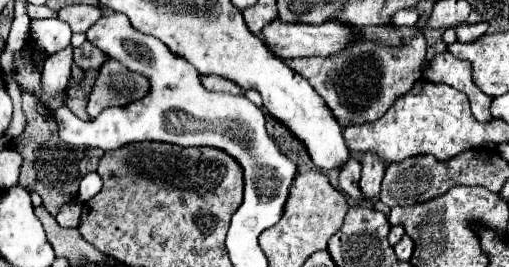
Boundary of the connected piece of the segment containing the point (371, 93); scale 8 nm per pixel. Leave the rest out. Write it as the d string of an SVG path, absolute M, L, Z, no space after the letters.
M415 34L411 42L399 44L399 46L387 46L383 42L375 42L365 36L361 36L361 38L357 36L339 54L333 54L327 58L289 58L289 60L285 60L285 64L309 80L309 84L317 90L317 94L323 96L323 100L335 114L339 126L347 128L353 124L367 124L367 122L379 120L395 104L397 98L401 98L403 94L407 94L413 88L413 84L423 76L421 66L425 62L425 52L427 52L425 46L427 44L425 44L423 34Z

